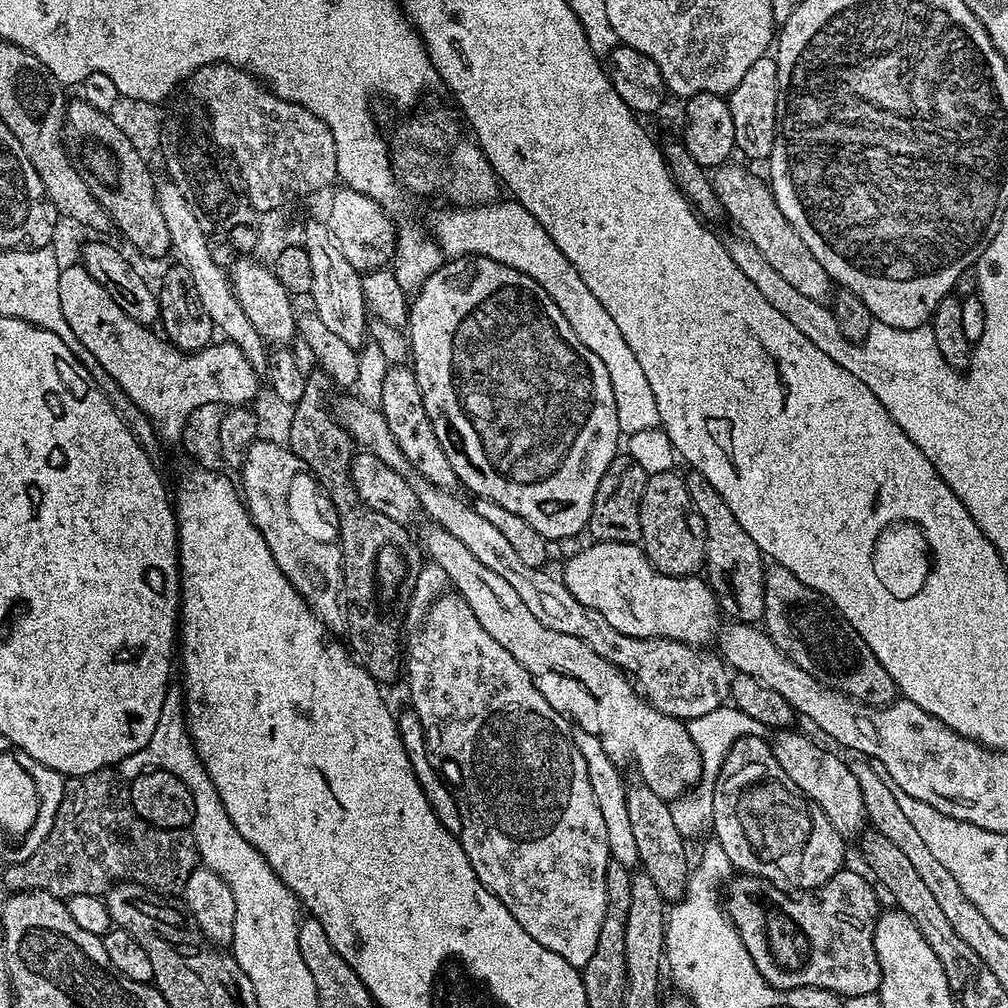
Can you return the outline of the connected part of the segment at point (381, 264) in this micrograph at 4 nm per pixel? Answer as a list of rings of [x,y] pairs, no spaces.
[[[341,187],[341,192],[332,200],[332,209],[328,212],[326,223],[342,254],[346,254],[346,259],[350,261],[350,266],[354,266],[361,274],[375,272],[377,269],[387,269],[392,263],[392,258],[396,254],[396,240],[398,237],[397,225],[392,225],[392,220],[387,216],[385,205],[374,202],[366,194],[358,194],[353,188]]]

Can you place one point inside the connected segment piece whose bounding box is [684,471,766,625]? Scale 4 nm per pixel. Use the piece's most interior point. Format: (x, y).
(735, 566)

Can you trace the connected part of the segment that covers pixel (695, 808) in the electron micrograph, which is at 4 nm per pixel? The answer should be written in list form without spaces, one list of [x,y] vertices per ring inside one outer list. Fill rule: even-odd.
[[[721,710],[702,714],[702,718],[687,721],[687,726],[690,738],[700,755],[700,779],[695,791],[671,801],[670,807],[674,814],[674,826],[678,826],[678,834],[692,838],[692,836],[702,835],[704,831],[707,833],[711,829],[712,811],[714,810],[712,787],[716,785],[716,779],[722,770],[722,762],[726,758],[726,754],[730,754],[730,746],[734,746],[734,742],[738,738],[764,736],[766,729],[762,722],[758,722],[749,716],[741,716],[735,710]]]

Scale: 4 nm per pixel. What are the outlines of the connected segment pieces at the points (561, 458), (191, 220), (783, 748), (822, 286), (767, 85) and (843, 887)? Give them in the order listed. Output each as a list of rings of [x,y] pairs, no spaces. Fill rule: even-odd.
[[[461,256],[449,259],[441,268],[434,270],[430,278],[426,278],[422,290],[411,297],[408,319],[406,335],[410,341],[410,367],[420,383],[434,434],[438,434],[438,442],[454,466],[457,481],[465,484],[473,492],[473,497],[498,502],[498,506],[506,506],[510,514],[526,518],[526,522],[530,522],[530,526],[534,526],[534,530],[549,542],[555,541],[555,536],[568,540],[579,532],[583,533],[592,513],[594,494],[598,494],[598,482],[602,482],[602,474],[610,470],[610,462],[614,462],[621,451],[622,433],[618,426],[618,406],[614,406],[614,386],[610,386],[610,374],[606,374],[602,358],[598,358],[594,350],[586,350],[586,346],[582,346],[578,334],[570,330],[566,314],[558,310],[554,298],[550,298],[534,278],[502,262],[494,262],[485,256]]]
[[[160,182],[156,185],[156,197],[158,206],[162,206],[162,218],[166,218],[166,226],[170,229],[172,239],[172,252],[179,263],[184,264],[190,270],[190,278],[194,278],[194,290],[198,290],[198,298],[202,310],[212,319],[213,329],[224,331],[223,339],[238,346],[242,354],[246,354],[250,366],[258,374],[264,374],[270,368],[270,348],[266,341],[260,337],[258,330],[250,323],[250,318],[242,310],[238,298],[232,293],[232,281],[229,273],[224,272],[216,265],[212,257],[212,248],[208,233],[198,226],[198,218],[194,218],[194,210],[190,210],[190,202],[178,190],[174,182]],[[164,183],[164,184],[163,184]]]
[[[791,730],[775,733],[776,740],[771,741],[774,758],[782,766],[789,784],[798,786],[802,794],[813,800],[826,814],[830,826],[842,837],[859,837],[866,828],[866,817],[862,806],[862,790],[858,790],[858,778],[854,778],[849,761],[839,760],[832,752],[827,752],[820,744],[815,744],[808,736],[798,736]]]
[[[729,162],[721,164],[719,168],[711,173],[712,185],[722,202],[727,219],[733,220],[741,228],[743,239],[758,246],[758,254],[794,286],[806,298],[814,298],[814,302],[828,304],[834,296],[834,282],[822,270],[818,258],[810,254],[806,242],[798,238],[797,231],[786,222],[786,216],[782,210],[778,210],[776,199],[773,198],[771,187],[763,179],[759,180],[752,172],[743,168],[743,163]]]
[[[771,55],[758,58],[750,70],[734,86],[727,97],[730,106],[730,118],[734,118],[734,142],[736,152],[744,155],[745,161],[767,161],[774,150],[774,138],[776,137],[776,115],[778,114],[778,66]]]
[[[848,871],[835,872],[822,886],[795,894],[776,888],[768,880],[757,876],[736,874],[727,881],[726,911],[732,920],[732,928],[739,943],[744,944],[750,958],[754,958],[758,974],[762,974],[770,986],[782,990],[818,986],[822,990],[837,992],[842,998],[878,992],[880,970],[874,948],[874,930],[882,906],[876,901],[877,889],[870,883],[869,877]]]

